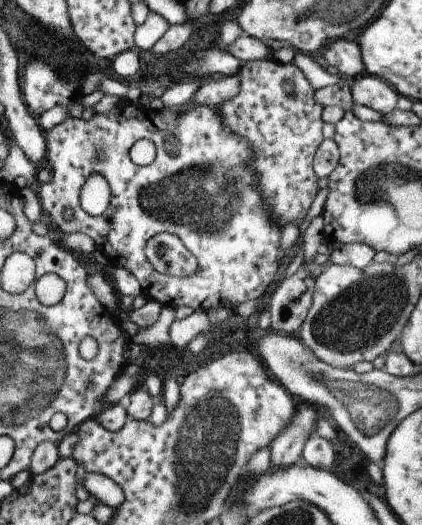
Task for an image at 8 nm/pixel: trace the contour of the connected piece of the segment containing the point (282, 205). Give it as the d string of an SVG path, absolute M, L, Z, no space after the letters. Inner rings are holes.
M275 59L245 63L239 75L243 79L241 93L219 111L229 131L245 135L255 149L253 169L259 177L265 205L275 213L275 223L281 227L285 223L295 223L299 231L305 231L309 223L307 215L319 197L321 177L315 171L315 155L325 141L325 107L315 101L313 93L317 89L293 61L289 65L277 63ZM287 83L293 85L295 93L287 91Z

